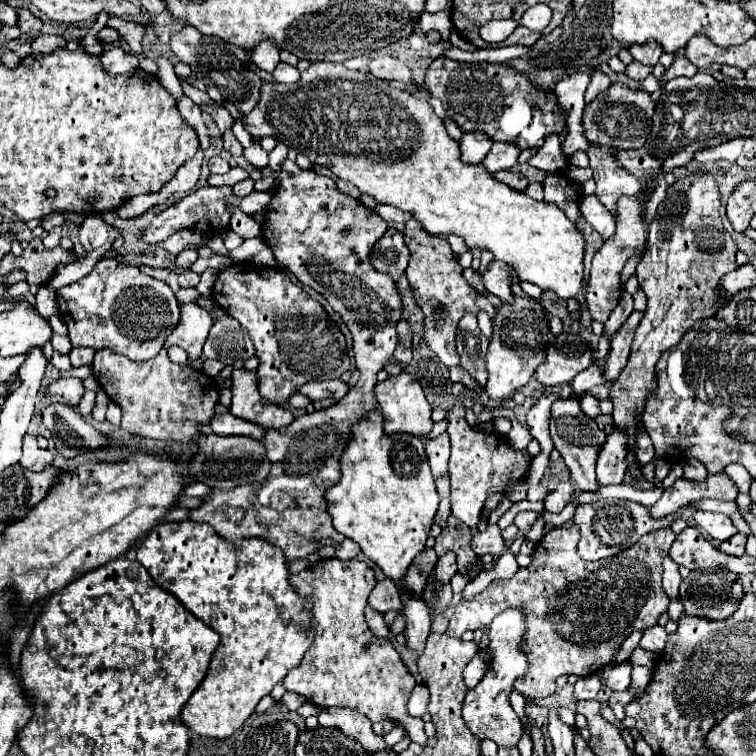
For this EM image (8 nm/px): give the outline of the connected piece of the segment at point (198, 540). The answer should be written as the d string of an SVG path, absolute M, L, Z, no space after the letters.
M194 520L164 522L154 528L136 550L136 560L148 570L152 580L174 594L186 610L220 634L220 644L212 654L206 678L194 690L182 708L182 722L196 734L208 738L228 738L254 712L262 696L284 680L284 676L302 662L302 656L314 642L312 612L304 596L294 592L284 552L260 538L228 542L210 528Z

